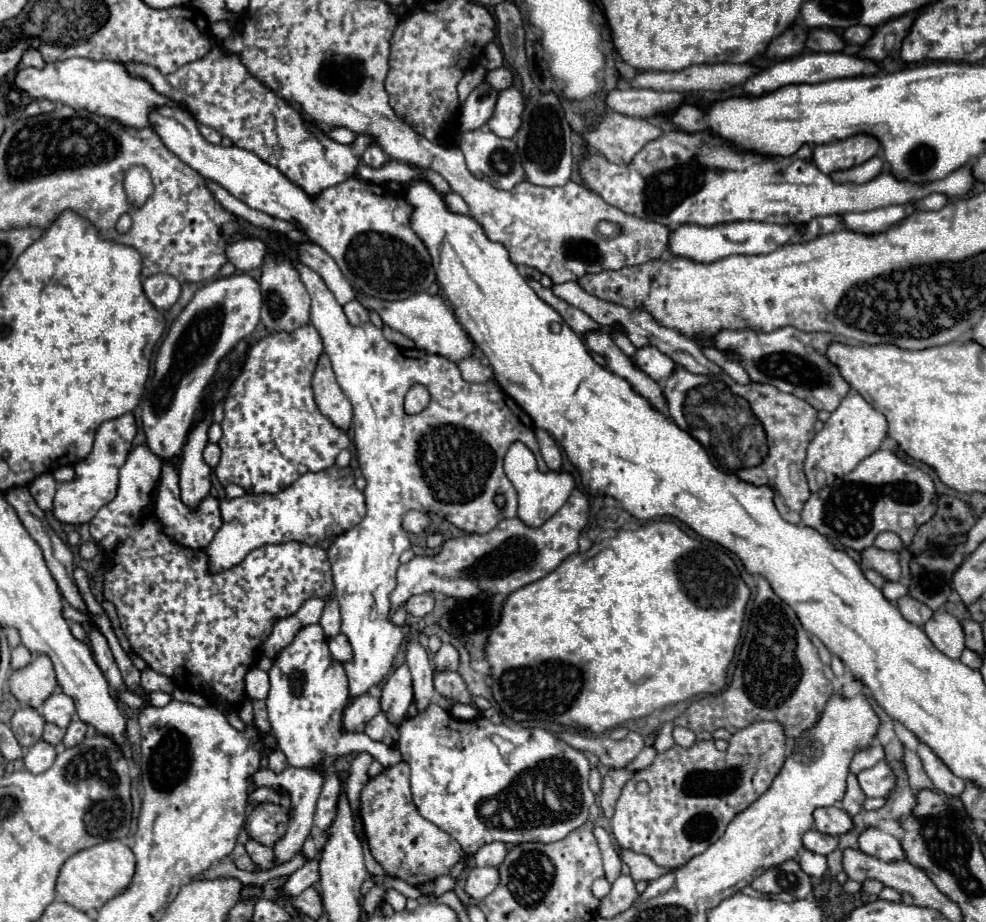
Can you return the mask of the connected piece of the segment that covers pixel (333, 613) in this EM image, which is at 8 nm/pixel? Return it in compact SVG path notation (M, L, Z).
M334 598L328 600L324 614L320 618L320 626L328 638L332 638L340 632L340 608L338 608L338 602Z

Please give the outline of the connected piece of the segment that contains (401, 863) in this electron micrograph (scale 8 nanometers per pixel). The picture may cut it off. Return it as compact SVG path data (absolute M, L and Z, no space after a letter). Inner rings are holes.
M398 762L376 778L372 778L360 796L360 816L364 832L370 844L372 856L392 878L400 878L412 886L424 886L434 882L442 874L450 874L452 866L466 854L460 844L436 824L422 818L412 802L410 794L410 768L406 762Z

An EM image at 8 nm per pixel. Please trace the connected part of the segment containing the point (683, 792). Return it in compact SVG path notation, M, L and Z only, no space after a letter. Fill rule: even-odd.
M754 722L744 730L732 734L728 742L728 750L716 750L712 740L696 740L690 748L682 748L674 744L670 750L656 754L654 762L638 770L630 782L626 782L622 796L616 804L616 812L612 816L612 834L618 846L628 848L638 854L650 856L662 868L678 868L692 856L704 852L710 844L714 844L730 824L730 820L744 812L754 800L758 800L778 776L786 756L786 736L778 722ZM638 782L648 782L650 792L640 794L636 790Z

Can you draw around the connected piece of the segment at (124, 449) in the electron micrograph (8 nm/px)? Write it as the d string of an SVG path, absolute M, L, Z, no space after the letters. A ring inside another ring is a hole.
M124 414L118 416L114 420L104 422L98 432L96 432L96 440L94 440L94 448L92 452L78 462L78 466L74 466L76 476L72 482L64 482L58 486L56 498L54 498L54 516L60 522L66 524L86 524L94 518L94 514L106 506L118 490L118 470L122 468L122 464L126 462L126 456L132 448L132 440L136 436L136 422L134 422L134 414Z

